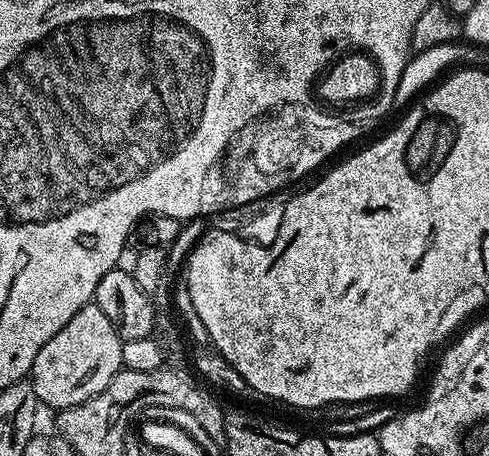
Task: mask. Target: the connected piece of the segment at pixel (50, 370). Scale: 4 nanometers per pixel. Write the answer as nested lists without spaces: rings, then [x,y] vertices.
[[[90,302],[42,350],[38,350],[38,358],[34,358],[34,366],[30,373],[30,383],[37,401],[48,408],[63,410],[70,406],[78,406],[86,402],[94,394],[106,390],[106,386],[122,368],[122,341],[114,330],[110,318],[98,310],[94,302]]]

